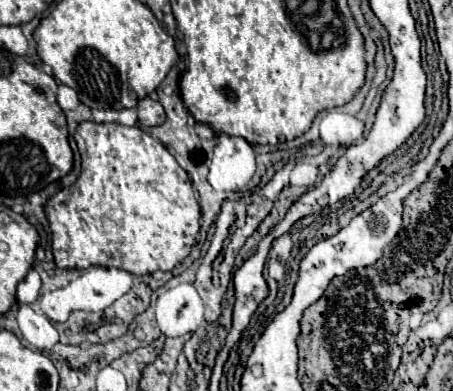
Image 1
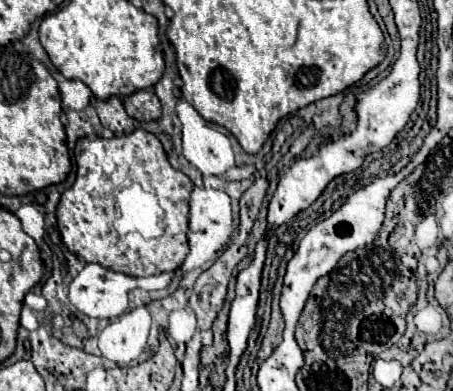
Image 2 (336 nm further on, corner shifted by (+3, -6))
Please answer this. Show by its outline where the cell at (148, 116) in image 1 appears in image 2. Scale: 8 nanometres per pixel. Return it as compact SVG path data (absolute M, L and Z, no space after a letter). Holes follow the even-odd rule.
M151 88L139 90L131 96L127 96L123 100L123 106L125 106L127 114L131 118L135 118L137 122L151 122L151 120L157 120L161 116L159 98Z

